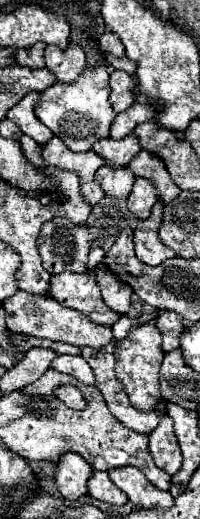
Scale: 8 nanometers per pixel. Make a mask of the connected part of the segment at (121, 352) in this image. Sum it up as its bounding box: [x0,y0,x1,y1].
[116,324,164,412]

